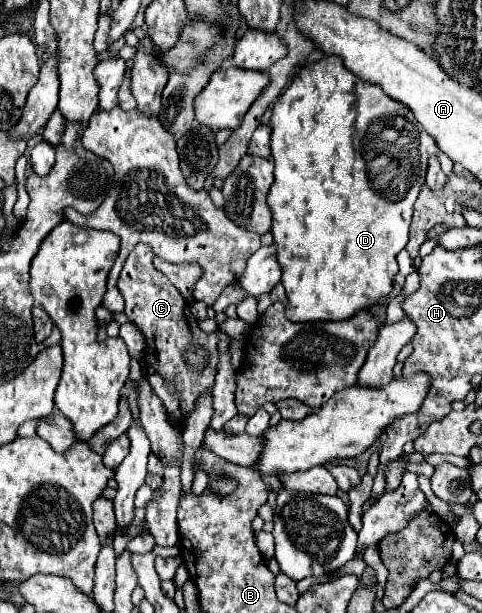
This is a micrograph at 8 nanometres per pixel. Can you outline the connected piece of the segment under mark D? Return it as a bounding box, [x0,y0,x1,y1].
[267,57,437,323]

